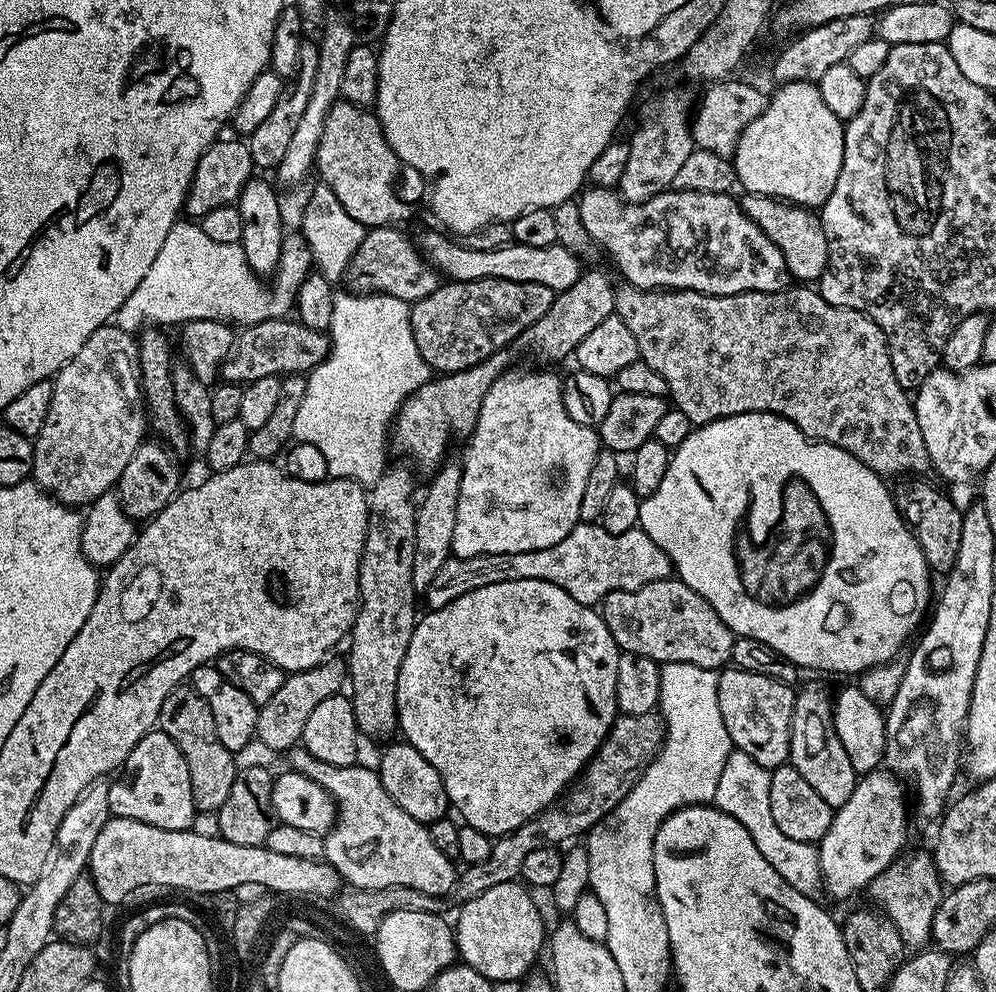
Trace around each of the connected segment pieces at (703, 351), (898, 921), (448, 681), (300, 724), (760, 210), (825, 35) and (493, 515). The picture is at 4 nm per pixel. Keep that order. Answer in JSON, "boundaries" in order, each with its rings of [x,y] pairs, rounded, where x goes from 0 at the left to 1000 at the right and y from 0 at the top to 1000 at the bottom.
{"boundaries":[[[[627,284],[618,292],[617,318],[622,319],[624,325],[629,325],[633,337],[637,337],[637,345],[641,345],[643,362],[649,365],[649,369],[661,373],[661,377],[665,377],[665,381],[669,381],[674,406],[681,413],[685,413],[685,417],[689,417],[689,421],[693,421],[693,425],[697,429],[706,429],[730,419],[740,419],[750,415],[775,415],[778,419],[789,421],[811,443],[825,448],[836,448],[849,454],[885,482],[904,479],[907,481],[909,478],[928,478],[924,476],[931,477],[933,475],[930,446],[926,446],[926,433],[922,433],[920,412],[913,396],[904,388],[902,381],[898,381],[898,369],[894,365],[892,346],[886,333],[872,319],[861,313],[833,308],[833,304],[829,304],[829,300],[825,300],[818,289],[792,288],[786,294],[746,294],[736,298],[714,298],[688,290],[660,292],[642,290]]],[[[931,858],[911,863],[901,866],[886,881],[882,881],[869,899],[870,902],[876,902],[874,910],[894,925],[909,953],[913,957],[924,958],[936,947],[938,921],[946,906],[946,888],[940,871]]],[[[520,583],[512,587],[496,587],[496,591],[480,591],[480,595],[472,595],[456,603],[456,607],[427,618],[427,621],[425,618],[419,624],[412,651],[408,655],[408,663],[400,675],[398,724],[401,737],[406,737],[405,745],[409,750],[416,752],[416,756],[420,756],[420,760],[424,760],[424,764],[428,764],[428,768],[432,768],[432,772],[440,776],[444,792],[448,792],[451,811],[469,834],[482,835],[484,841],[495,845],[509,843],[520,837],[520,833],[535,827],[547,815],[555,814],[604,752],[620,721],[618,693],[623,655],[616,647],[606,622],[597,612],[576,607],[576,603],[572,603],[572,599],[564,595],[564,591],[556,591],[556,587],[540,583]]],[[[326,664],[324,669],[302,677],[286,680],[283,692],[271,703],[271,708],[260,711],[261,719],[257,729],[258,747],[262,746],[273,758],[292,756],[303,747],[303,736],[307,736],[307,724],[326,704],[338,701],[347,690],[347,669],[344,664]]],[[[752,193],[745,202],[747,215],[755,221],[785,252],[785,260],[789,260],[791,277],[799,284],[819,284],[829,272],[831,263],[831,245],[829,232],[825,232],[822,217],[815,210],[805,210],[802,206],[793,206],[786,202],[779,202],[776,198],[766,198]]],[[[850,15],[848,18],[834,19],[820,27],[808,29],[779,58],[775,67],[775,77],[778,84],[792,85],[795,82],[813,82],[822,84],[825,76],[834,67],[846,65],[858,47],[876,38],[879,31],[877,15]]],[[[511,373],[502,376],[492,393],[486,398],[486,404],[480,417],[480,425],[473,440],[469,441],[470,457],[464,463],[464,490],[460,494],[460,522],[456,522],[456,546],[454,560],[457,563],[476,563],[484,558],[524,558],[532,554],[548,554],[548,550],[556,550],[572,538],[572,534],[582,524],[584,497],[588,494],[588,482],[592,482],[592,474],[596,471],[596,462],[604,451],[599,432],[584,429],[584,425],[576,425],[568,417],[568,409],[564,405],[562,389],[564,383],[554,375],[517,375]]]]}

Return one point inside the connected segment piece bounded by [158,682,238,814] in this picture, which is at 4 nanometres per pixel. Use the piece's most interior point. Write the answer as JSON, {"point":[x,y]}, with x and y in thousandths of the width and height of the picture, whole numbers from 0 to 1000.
{"point":[186,723]}

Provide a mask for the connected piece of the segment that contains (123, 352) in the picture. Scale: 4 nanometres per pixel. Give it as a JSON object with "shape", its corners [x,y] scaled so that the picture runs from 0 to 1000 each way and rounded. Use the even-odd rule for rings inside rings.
{"shape":[[[109,325],[94,333],[94,337],[86,341],[86,349],[82,349],[82,353],[78,353],[78,357],[74,357],[74,361],[70,361],[70,365],[56,376],[52,383],[50,417],[46,417],[46,425],[34,442],[31,483],[61,508],[87,510],[102,498],[113,495],[122,474],[127,474],[127,466],[135,462],[139,450],[146,443],[145,434],[148,436],[151,431],[141,382],[138,340],[114,328]]]}

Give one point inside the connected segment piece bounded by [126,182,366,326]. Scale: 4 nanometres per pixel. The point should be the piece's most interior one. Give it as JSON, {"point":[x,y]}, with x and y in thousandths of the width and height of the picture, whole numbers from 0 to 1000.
{"point":[195,280]}

